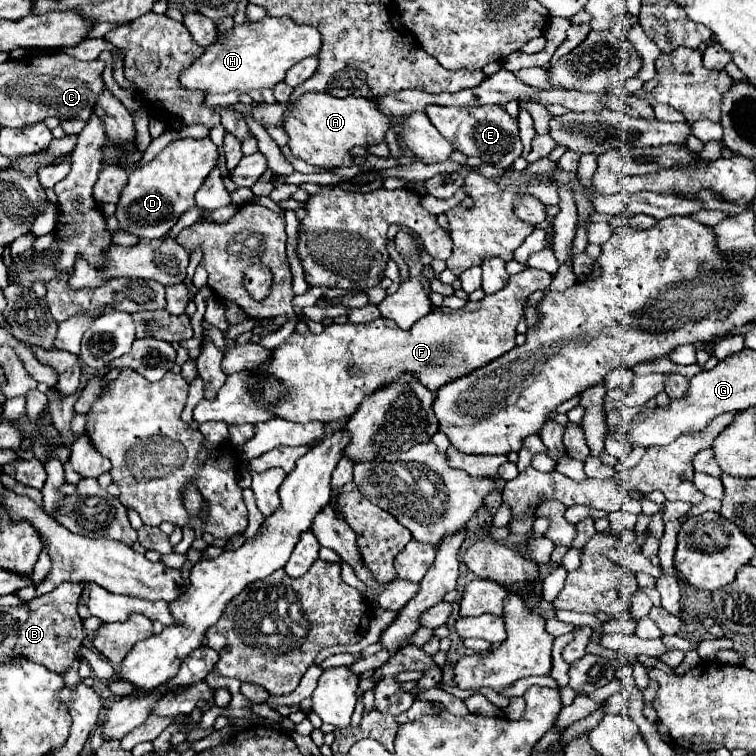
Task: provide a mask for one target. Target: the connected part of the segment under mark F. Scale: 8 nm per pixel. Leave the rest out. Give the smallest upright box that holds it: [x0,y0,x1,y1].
[259,267,551,423]

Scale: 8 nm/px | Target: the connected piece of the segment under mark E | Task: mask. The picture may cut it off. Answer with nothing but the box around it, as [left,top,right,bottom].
[427,105,521,169]

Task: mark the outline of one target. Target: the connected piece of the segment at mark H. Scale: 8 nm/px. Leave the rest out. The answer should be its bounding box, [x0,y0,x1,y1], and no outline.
[181,17,321,95]

